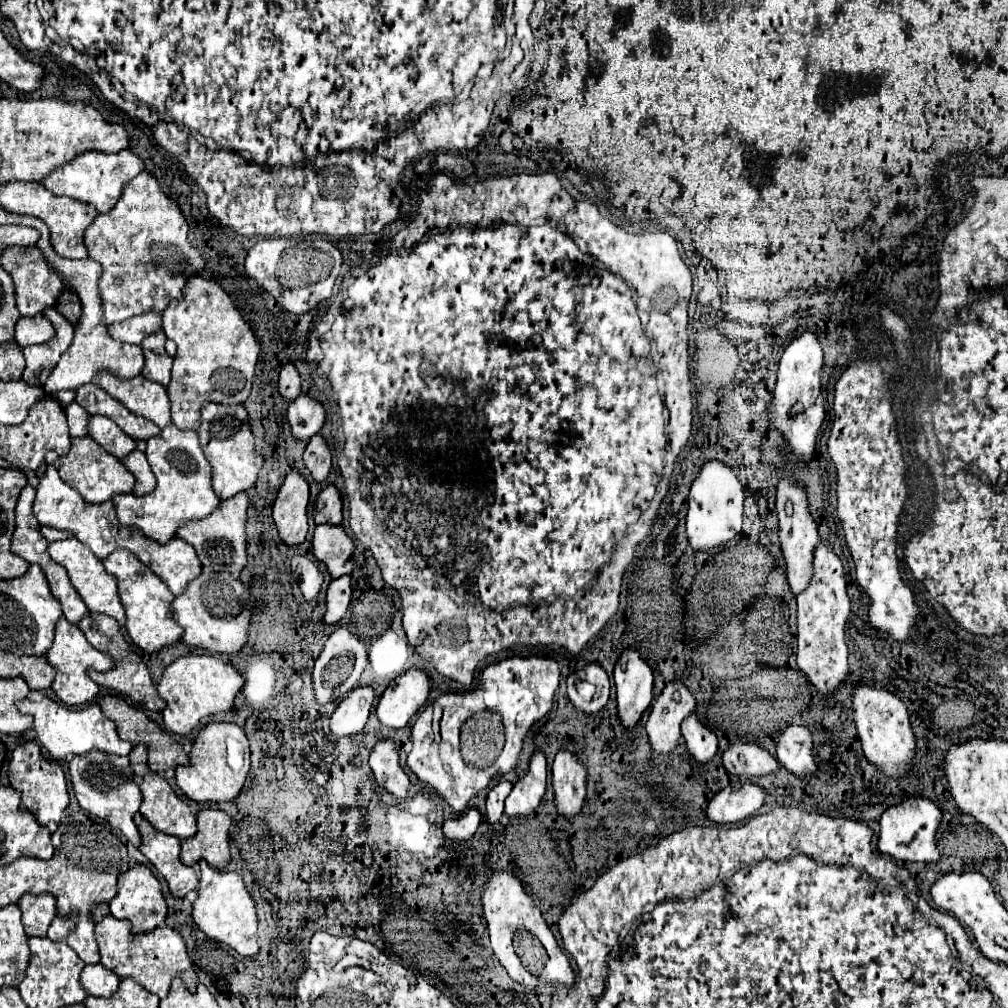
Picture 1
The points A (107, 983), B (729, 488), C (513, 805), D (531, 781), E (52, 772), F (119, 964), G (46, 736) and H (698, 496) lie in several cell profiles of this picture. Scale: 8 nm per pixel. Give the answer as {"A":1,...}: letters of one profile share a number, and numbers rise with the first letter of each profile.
{"A":1,"B":2,"C":3,"D":3,"E":4,"F":5,"G":6,"H":2}

